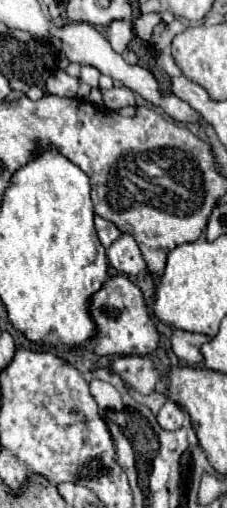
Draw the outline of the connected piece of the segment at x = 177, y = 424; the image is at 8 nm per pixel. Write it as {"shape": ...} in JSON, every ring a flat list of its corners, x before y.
{"shape":[[167,400,163,404,163,408,159,410,159,414,157,414,157,422,165,430,177,430,177,428,181,428,183,418,185,418,183,408,177,402,173,402,173,400]]}

